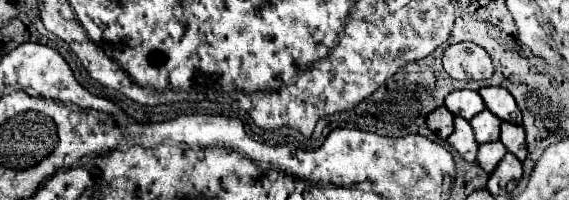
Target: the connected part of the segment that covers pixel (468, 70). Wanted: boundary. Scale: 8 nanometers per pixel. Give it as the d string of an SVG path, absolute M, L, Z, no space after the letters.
M472 42L448 46L442 56L444 70L454 80L488 80L494 74L494 64L484 48Z

